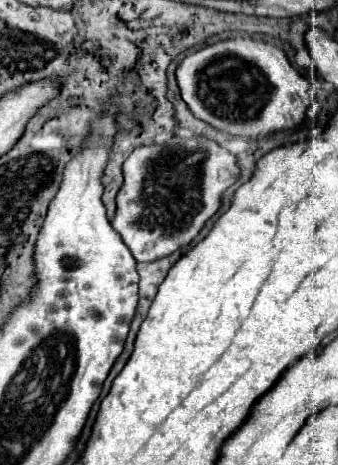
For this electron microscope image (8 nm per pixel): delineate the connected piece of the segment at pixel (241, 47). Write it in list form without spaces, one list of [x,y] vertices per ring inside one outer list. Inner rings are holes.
[[[250,36],[220,40],[206,48],[200,48],[194,54],[188,54],[176,68],[176,82],[180,88],[180,96],[190,108],[190,112],[208,122],[210,126],[246,138],[264,138],[272,132],[284,132],[300,126],[306,120],[310,106],[314,104],[314,86],[308,78],[304,78],[288,60],[286,52],[278,46],[272,46],[264,40],[256,40]]]

